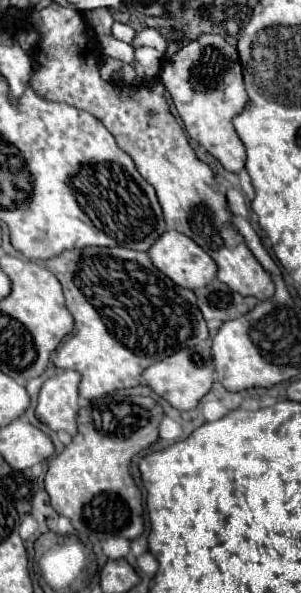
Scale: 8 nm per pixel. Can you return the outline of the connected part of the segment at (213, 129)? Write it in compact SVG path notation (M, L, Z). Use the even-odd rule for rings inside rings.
M199 35L197 39L183 43L177 53L163 61L159 77L173 99L187 135L217 157L227 171L239 173L245 167L245 147L231 121L247 105L247 91L237 49L229 45L223 35ZM197 79L215 79L215 89L197 85Z

